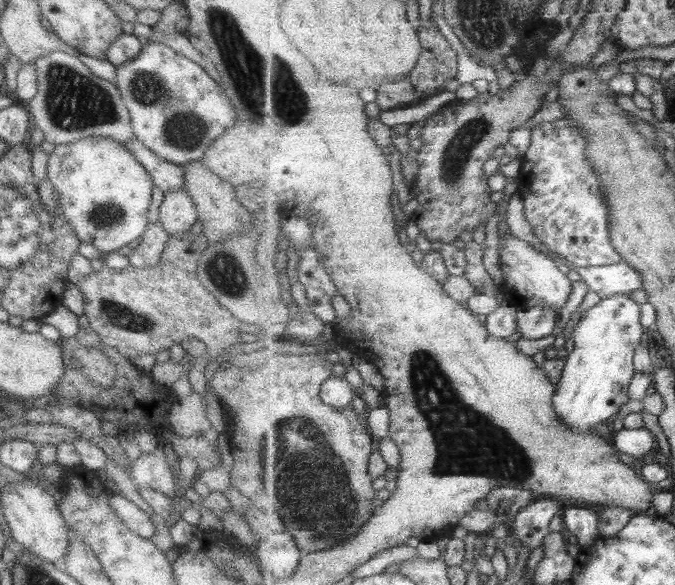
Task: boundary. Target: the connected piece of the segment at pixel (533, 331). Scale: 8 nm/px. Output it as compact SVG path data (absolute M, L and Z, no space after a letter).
M538 306L521 309L519 312L519 331L528 340L540 340L555 335L559 310Z

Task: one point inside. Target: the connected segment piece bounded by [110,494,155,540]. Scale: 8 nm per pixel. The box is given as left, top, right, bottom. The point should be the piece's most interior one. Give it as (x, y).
(138, 521)

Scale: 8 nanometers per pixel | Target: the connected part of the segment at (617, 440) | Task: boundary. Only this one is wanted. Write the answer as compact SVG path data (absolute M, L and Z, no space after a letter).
M646 427L637 429L623 428L613 434L612 440L620 453L629 454L635 458L645 457L656 446L656 435Z

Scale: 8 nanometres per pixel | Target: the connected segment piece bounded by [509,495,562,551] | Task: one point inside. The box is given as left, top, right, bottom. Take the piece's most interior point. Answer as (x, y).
(532, 526)

